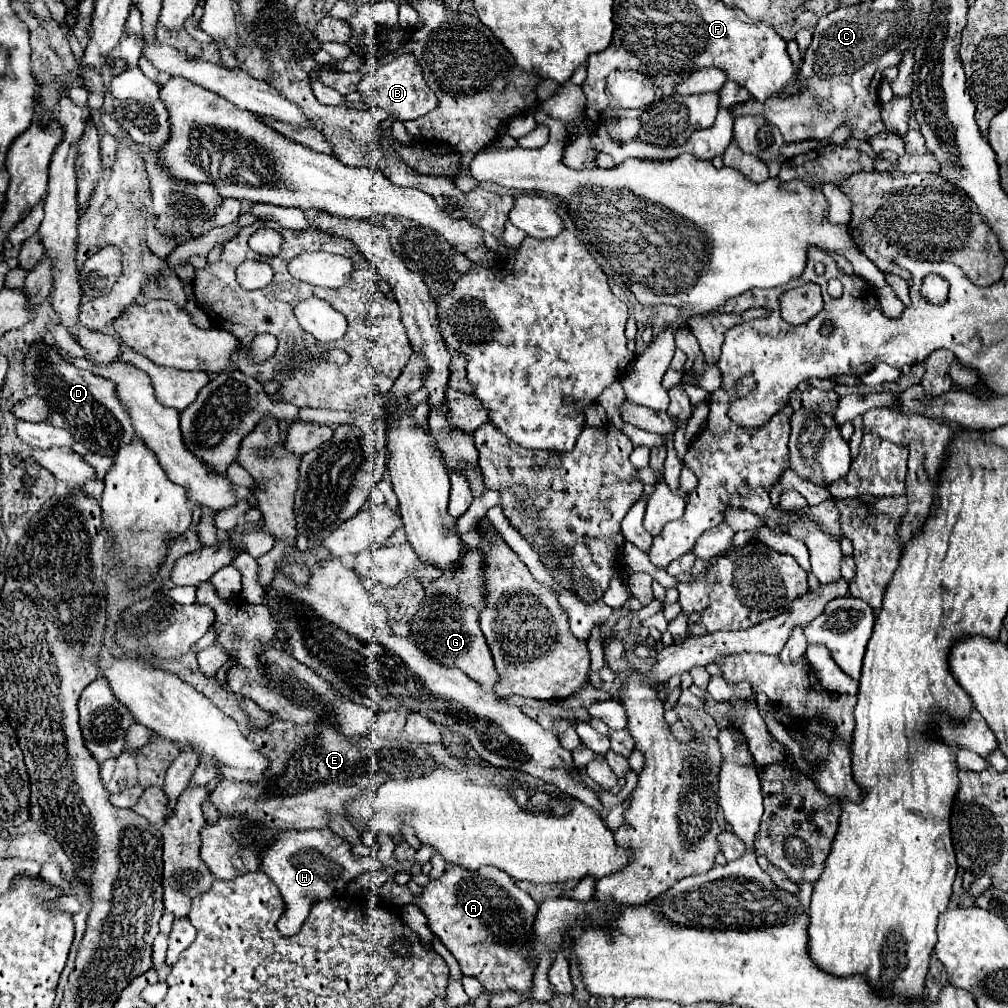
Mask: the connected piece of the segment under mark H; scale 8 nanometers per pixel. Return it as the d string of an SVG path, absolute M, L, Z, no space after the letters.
M322 828L306 832L282 832L282 836L278 836L278 840L266 850L266 856L262 856L262 870L278 886L286 902L286 910L280 916L276 928L278 932L282 932L282 936L292 936L300 930L308 916L306 898L310 902L334 898L346 888L352 878L364 872L384 870L384 866L376 856L352 854L346 840L342 840L340 836L332 836L328 828Z

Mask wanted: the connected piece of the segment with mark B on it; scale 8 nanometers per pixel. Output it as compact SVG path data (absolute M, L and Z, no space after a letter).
M397 50L382 58L379 65L382 64L384 66L378 66L376 70L368 72L362 78L362 82L357 85L357 91L362 94L362 100L366 102L367 110L376 110L376 114L380 110L382 118L385 118L384 120L391 118L393 121L398 120L401 122L404 122L404 120L418 120L418 118L426 116L428 112L436 110L438 98L428 88L428 84L424 80L424 74L422 74L422 68L418 66L412 52L398 52Z

